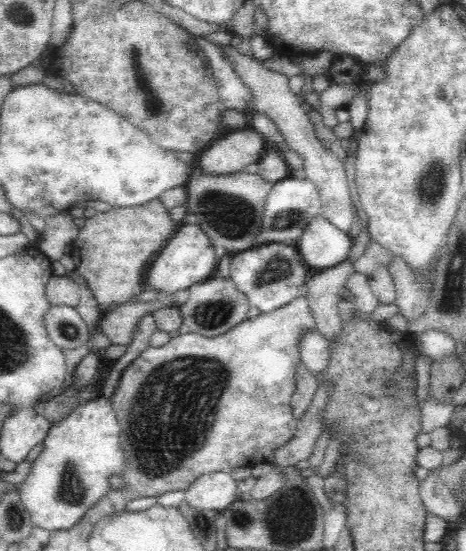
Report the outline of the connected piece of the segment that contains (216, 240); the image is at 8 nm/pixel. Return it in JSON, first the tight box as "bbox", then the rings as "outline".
{"bbox":[185,169,273,254],"outline":[[[194,169],[185,188],[187,189],[188,213],[194,213],[202,232],[206,232],[212,246],[218,252],[234,254],[256,248],[256,237],[262,230],[266,199],[273,187],[258,173],[240,170],[226,175],[208,175]]]}

